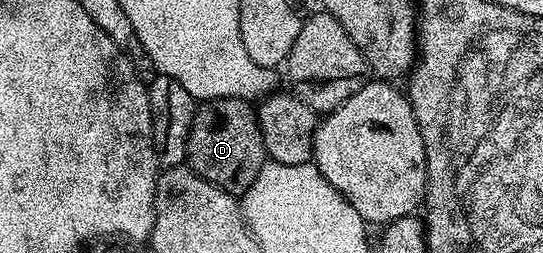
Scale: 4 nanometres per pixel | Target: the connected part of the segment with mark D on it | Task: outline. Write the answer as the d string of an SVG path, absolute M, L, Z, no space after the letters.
M239 97L204 100L191 121L185 154L193 172L211 185L232 195L247 190L267 159L254 104Z

